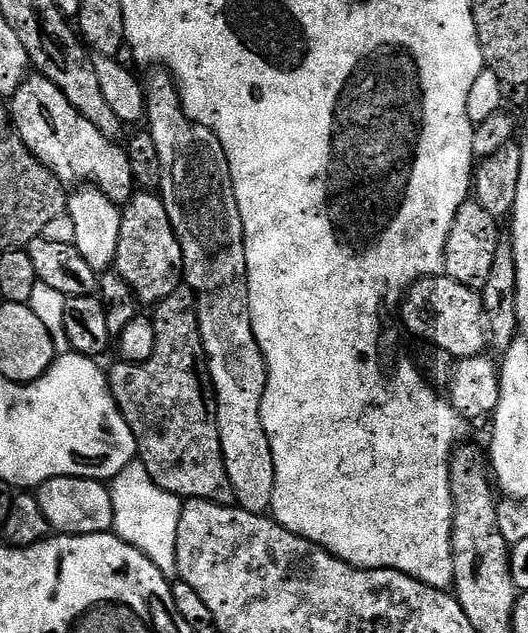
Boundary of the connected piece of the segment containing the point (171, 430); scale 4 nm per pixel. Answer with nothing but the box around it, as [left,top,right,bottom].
[110,287,236,506]

